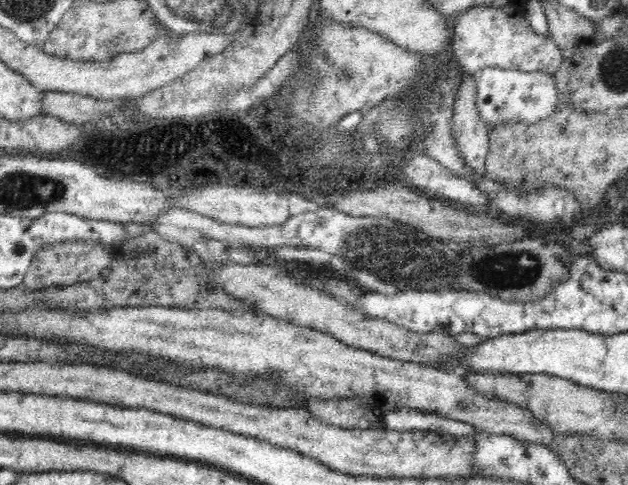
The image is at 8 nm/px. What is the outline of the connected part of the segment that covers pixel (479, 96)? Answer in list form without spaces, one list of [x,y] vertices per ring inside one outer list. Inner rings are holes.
[[[483,68],[476,74],[476,110],[489,128],[521,122],[536,124],[548,116],[558,106],[558,89],[555,77],[547,72],[520,72],[506,68]]]

